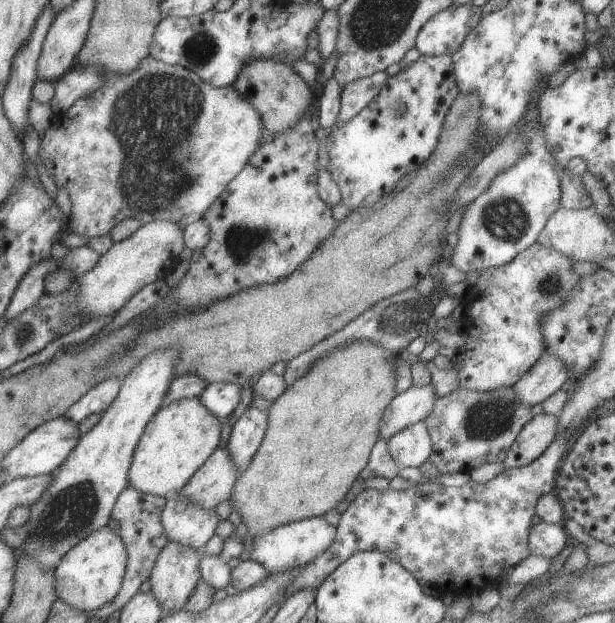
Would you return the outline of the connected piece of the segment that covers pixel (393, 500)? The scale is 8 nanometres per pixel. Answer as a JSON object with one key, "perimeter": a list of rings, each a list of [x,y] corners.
{"perimeter":[[[575,429],[556,435],[555,441],[535,461],[518,468],[506,468],[484,484],[469,480],[461,487],[455,487],[425,482],[415,483],[402,491],[394,491],[388,486],[383,493],[364,488],[352,502],[340,507],[341,519],[335,527],[332,544],[315,559],[297,569],[293,581],[279,600],[280,604],[302,589],[316,590],[342,561],[354,553],[371,550],[382,554],[393,553],[398,557],[397,563],[418,583],[424,581],[438,591],[469,597],[479,590],[496,588],[503,572],[531,555],[527,540],[533,527],[532,515],[535,514],[536,503],[555,487],[556,469],[566,451],[566,442],[574,432]]]}

